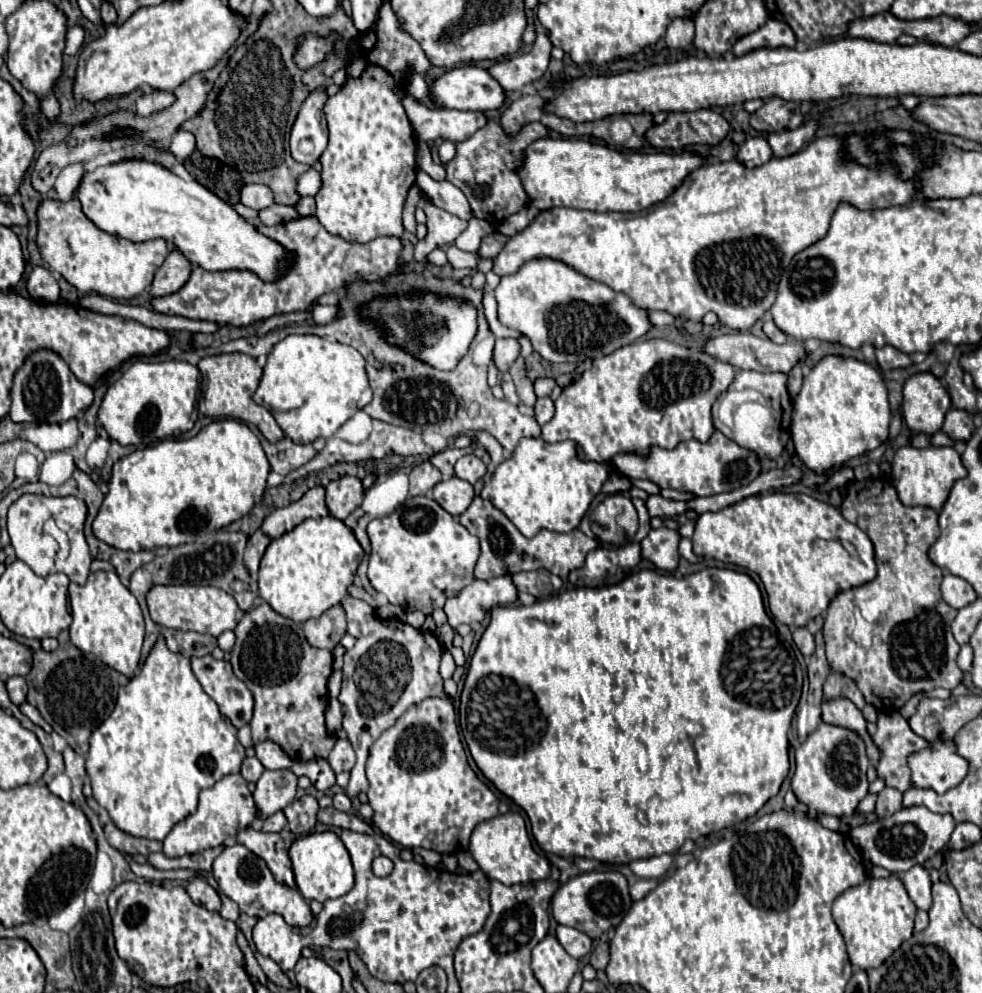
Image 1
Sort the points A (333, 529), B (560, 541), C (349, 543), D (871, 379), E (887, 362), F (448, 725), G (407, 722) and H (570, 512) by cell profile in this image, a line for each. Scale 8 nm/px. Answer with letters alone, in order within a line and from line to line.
A C
B
D
E
F G
H

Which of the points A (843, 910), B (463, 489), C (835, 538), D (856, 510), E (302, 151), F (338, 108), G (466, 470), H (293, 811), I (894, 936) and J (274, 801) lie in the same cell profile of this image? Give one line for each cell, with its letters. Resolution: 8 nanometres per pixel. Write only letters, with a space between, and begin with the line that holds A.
A I
B
C
D
E
F
G
H
J

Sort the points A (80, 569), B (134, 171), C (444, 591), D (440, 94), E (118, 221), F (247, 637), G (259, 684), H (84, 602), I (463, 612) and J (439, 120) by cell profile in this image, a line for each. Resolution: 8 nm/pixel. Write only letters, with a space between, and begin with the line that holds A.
A
B E
C
D
F G
H
I
J

